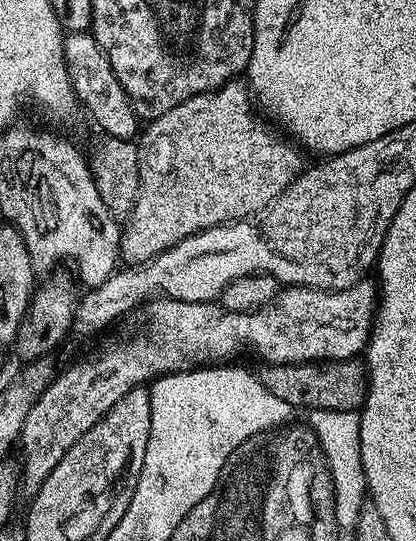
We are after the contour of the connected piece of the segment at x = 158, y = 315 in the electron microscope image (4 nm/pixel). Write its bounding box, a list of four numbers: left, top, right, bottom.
[19,278,379,497]

